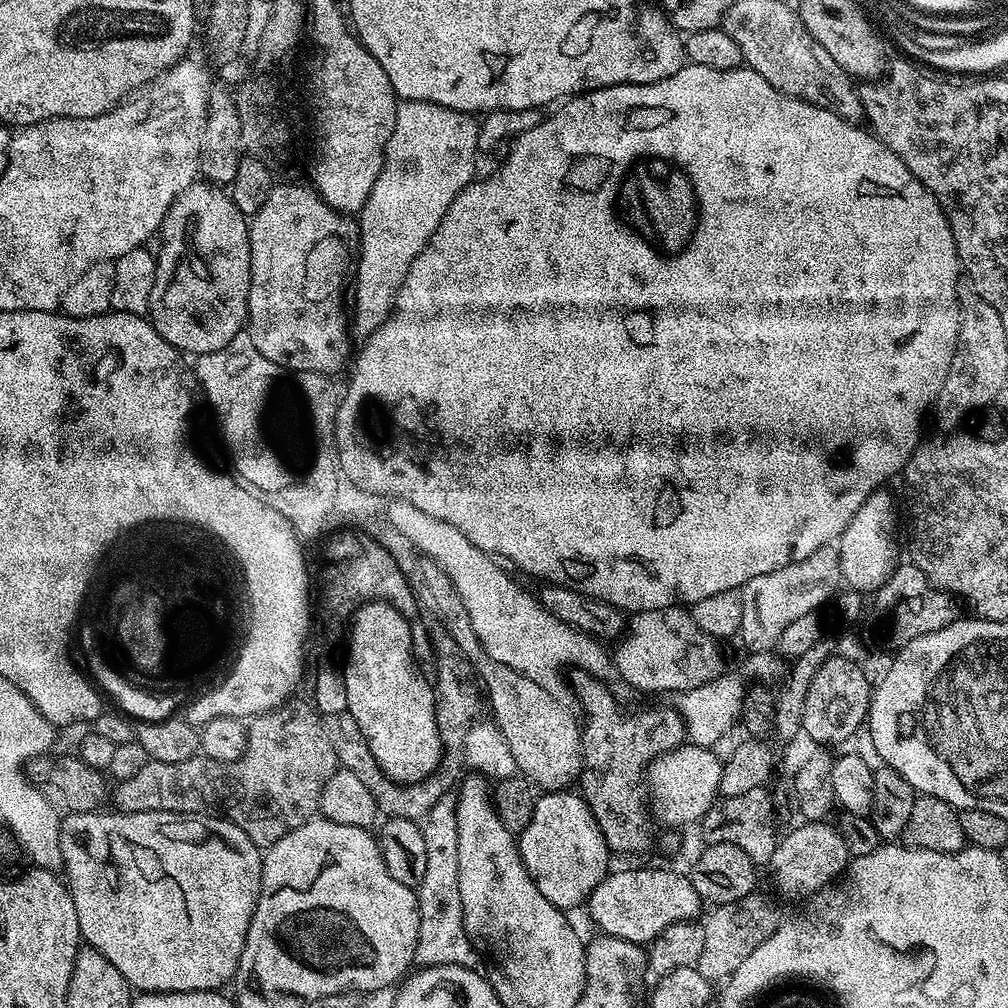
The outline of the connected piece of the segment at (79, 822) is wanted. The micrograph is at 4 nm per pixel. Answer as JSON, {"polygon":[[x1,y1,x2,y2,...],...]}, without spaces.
{"polygon":[[170,811,138,812,73,812,67,813,60,821,59,849,62,850,64,880,71,897,74,898,74,910,78,915,78,926,83,943,98,950,110,962,114,962,118,974,126,978,133,989,146,992,206,992,220,990,224,983,231,981,240,965,242,946,250,930,250,918,256,909,256,899,260,893,261,849,238,826,216,814,196,813,186,815]]}

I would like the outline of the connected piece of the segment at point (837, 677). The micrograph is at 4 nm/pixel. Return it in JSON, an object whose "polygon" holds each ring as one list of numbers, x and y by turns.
{"polygon":[[831,655,817,673,806,695,805,710,802,714,803,735,817,740,820,746,839,746,850,734,868,719,868,706,873,689,868,688,868,676,861,665,847,661,838,655]]}

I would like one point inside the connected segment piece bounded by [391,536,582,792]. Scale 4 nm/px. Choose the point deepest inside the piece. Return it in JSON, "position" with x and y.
{"position":[546,742]}

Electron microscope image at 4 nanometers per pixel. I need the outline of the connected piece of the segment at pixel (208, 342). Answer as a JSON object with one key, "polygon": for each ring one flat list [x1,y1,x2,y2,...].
{"polygon":[[197,182,189,185,184,192,176,197,176,201,169,206,158,233,160,252,158,251,158,255,156,256,156,277,154,278,154,290,150,294,148,316,157,334,167,344,173,344,177,352,181,354,192,352,191,355,193,357,210,354,214,350,222,350,232,339,245,331,248,319,248,295,250,294,250,242,248,241,248,225,249,221,238,210,238,206,234,206,231,195,223,187,207,182]]}

